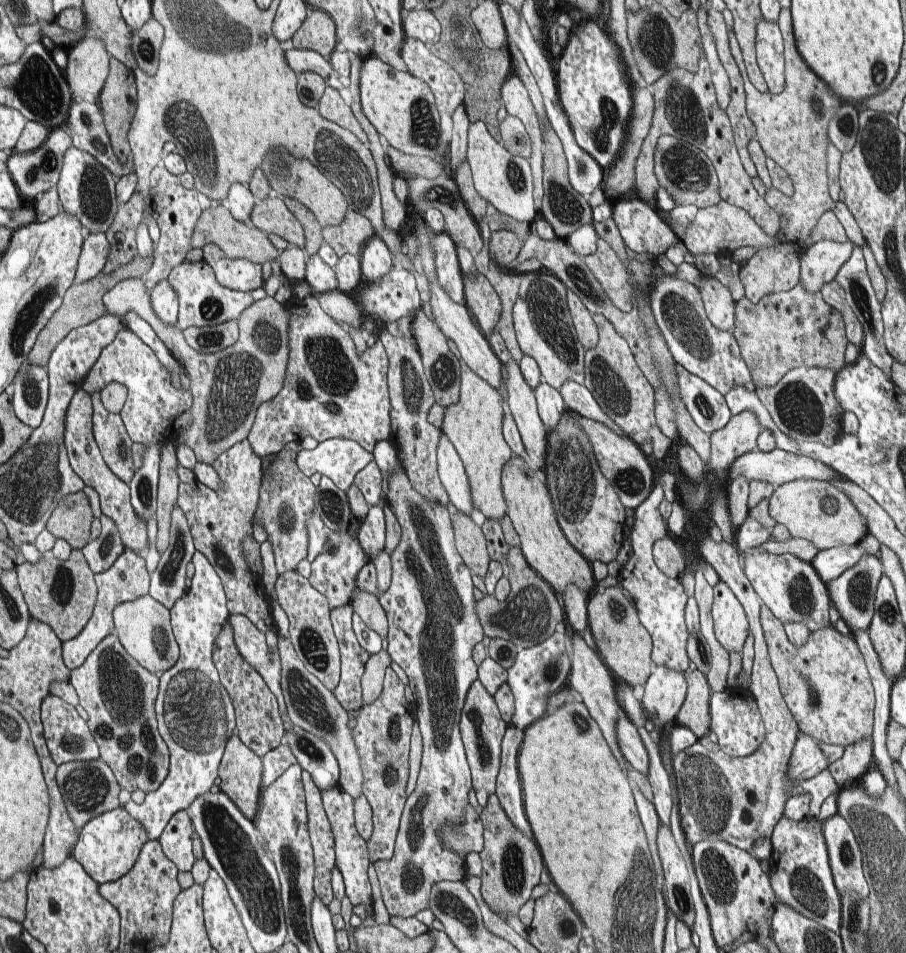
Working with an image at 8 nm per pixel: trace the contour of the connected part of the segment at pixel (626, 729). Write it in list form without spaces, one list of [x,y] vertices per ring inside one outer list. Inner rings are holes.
[[[620,708],[616,718],[616,742],[627,763],[646,776],[650,769],[650,758],[644,747],[642,735],[638,727],[628,718]]]

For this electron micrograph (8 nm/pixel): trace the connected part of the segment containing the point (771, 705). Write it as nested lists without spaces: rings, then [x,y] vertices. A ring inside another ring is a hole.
[[[707,532],[707,535],[701,541],[698,539],[698,547],[702,556],[704,556],[705,563],[708,562],[716,570],[720,581],[727,583],[735,592],[736,598],[739,598],[739,601],[743,603],[747,618],[750,620],[750,636],[754,638],[755,655],[750,675],[752,684],[750,684],[748,689],[755,696],[755,701],[758,703],[759,710],[762,712],[763,722],[767,728],[767,741],[754,754],[745,757],[729,755],[723,750],[719,750],[718,752],[709,751],[700,744],[699,740],[686,750],[670,756],[678,790],[681,826],[689,847],[696,846],[703,840],[720,840],[720,842],[729,842],[732,846],[740,847],[742,850],[750,852],[752,846],[755,845],[755,842],[759,838],[771,838],[775,826],[785,816],[784,810],[790,797],[808,794],[810,796],[809,816],[818,818],[822,802],[830,794],[839,792],[840,788],[834,778],[832,778],[832,774],[830,774],[828,768],[808,780],[796,780],[794,782],[791,779],[790,760],[795,750],[799,728],[794,715],[791,713],[790,707],[787,705],[786,699],[783,697],[782,688],[779,686],[778,675],[771,665],[770,651],[767,646],[766,635],[763,631],[762,619],[760,618],[764,605],[762,599],[756,594],[752,583],[747,579],[746,573],[739,563],[740,552],[734,544],[728,544],[724,540],[717,543],[711,538],[709,532]]]

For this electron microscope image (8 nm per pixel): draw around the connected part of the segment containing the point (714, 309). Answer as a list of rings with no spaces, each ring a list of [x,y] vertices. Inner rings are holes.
[[[707,277],[704,286],[699,286],[708,318],[720,331],[731,331],[738,316],[734,316],[734,300],[725,284],[722,286],[716,277]]]

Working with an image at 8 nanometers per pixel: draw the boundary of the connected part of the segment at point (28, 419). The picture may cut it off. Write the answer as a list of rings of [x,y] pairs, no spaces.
[[[24,362],[14,380],[14,394],[11,396],[15,414],[34,430],[43,422],[45,408],[48,402],[48,373],[46,367],[32,366]]]

